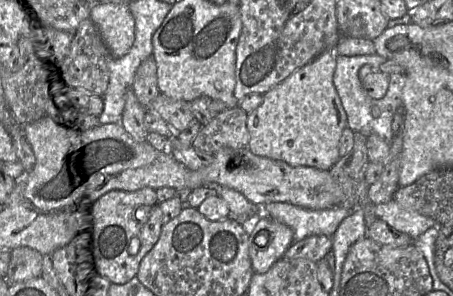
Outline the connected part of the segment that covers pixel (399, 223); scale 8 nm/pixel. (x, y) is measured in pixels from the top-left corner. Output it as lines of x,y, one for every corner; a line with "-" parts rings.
394,199
388,203
376,205
374,214
376,218
383,220
394,229
410,235
414,241
429,228
437,226
432,218
406,209

